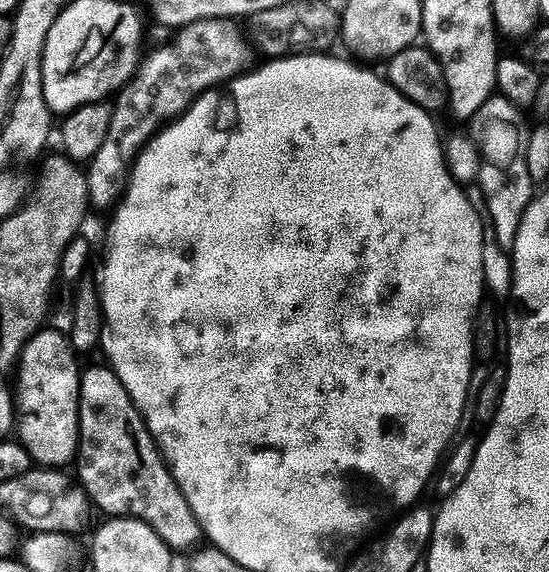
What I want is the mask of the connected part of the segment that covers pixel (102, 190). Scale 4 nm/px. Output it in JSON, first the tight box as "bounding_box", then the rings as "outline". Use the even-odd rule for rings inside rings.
{"bounding_box":[84,17,256,210],"outline":[[[229,17],[193,21],[181,26],[167,45],[141,58],[134,76],[113,98],[108,135],[104,135],[100,151],[96,151],[84,169],[90,203],[95,210],[117,206],[135,158],[159,129],[180,116],[201,93],[232,81],[251,68],[250,60],[256,49],[251,38],[238,30],[238,25],[237,20]]]}

